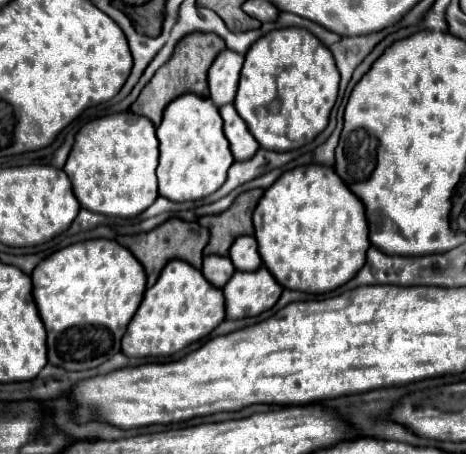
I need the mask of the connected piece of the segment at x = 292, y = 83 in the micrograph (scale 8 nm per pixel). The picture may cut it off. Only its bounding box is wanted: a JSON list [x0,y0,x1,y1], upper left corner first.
[233,27,339,151]

